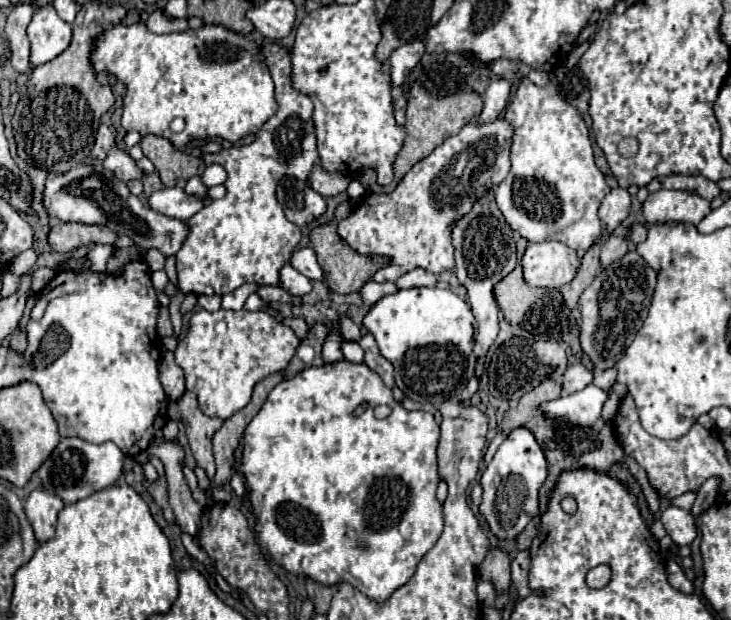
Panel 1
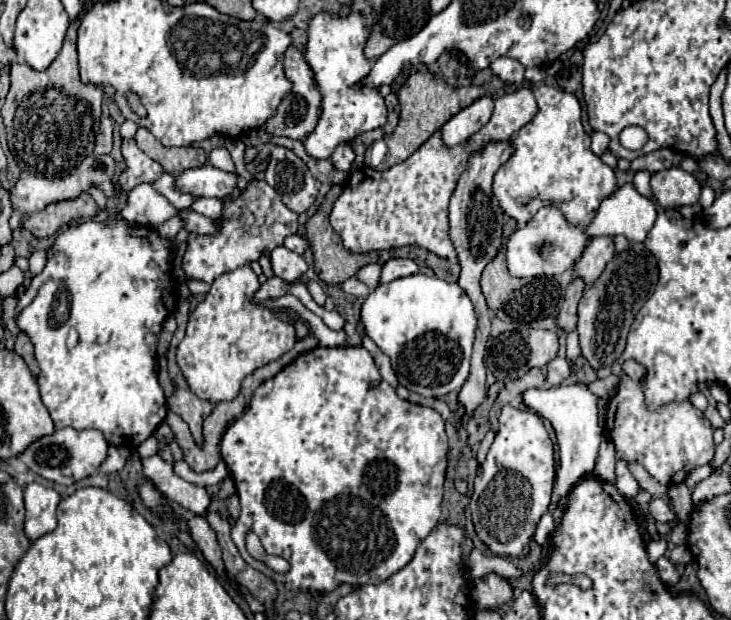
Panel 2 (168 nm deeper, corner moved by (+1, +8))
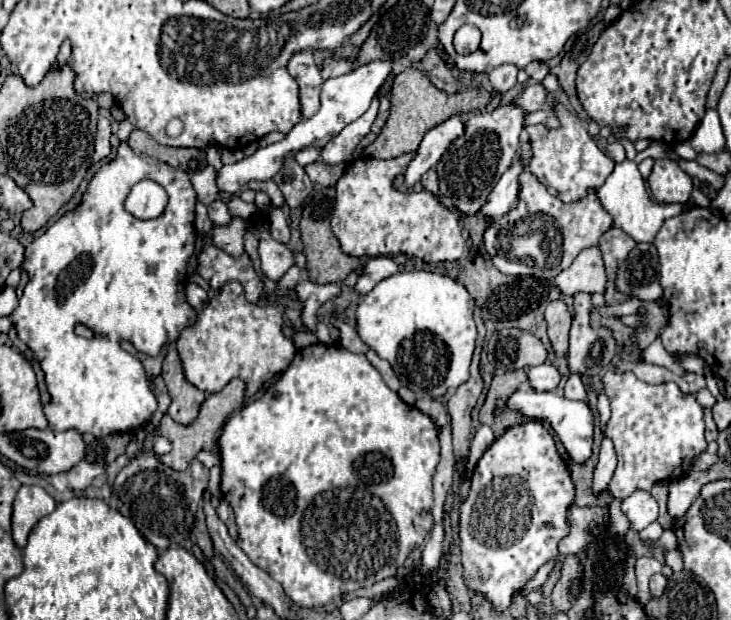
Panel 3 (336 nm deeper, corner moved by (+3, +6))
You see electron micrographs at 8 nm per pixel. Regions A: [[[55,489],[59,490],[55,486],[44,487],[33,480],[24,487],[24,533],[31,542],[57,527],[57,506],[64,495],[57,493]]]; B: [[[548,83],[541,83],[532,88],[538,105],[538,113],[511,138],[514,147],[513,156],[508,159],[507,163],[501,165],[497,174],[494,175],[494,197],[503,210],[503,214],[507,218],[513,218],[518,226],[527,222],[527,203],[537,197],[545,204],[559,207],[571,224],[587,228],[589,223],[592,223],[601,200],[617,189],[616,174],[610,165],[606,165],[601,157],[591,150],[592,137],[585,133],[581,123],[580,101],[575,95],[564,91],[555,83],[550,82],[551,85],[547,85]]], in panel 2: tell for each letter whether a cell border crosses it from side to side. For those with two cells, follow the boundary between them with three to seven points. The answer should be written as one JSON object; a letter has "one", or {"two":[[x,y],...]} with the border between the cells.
{"A":"one","B":"one"}

